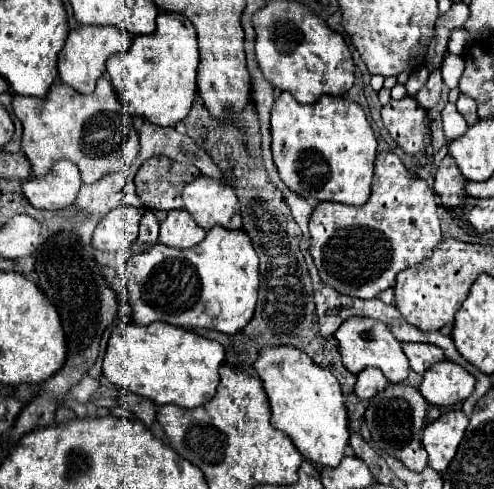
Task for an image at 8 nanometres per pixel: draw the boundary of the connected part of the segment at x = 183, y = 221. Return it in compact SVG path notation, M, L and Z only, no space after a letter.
M172 211L160 223L158 243L176 247L176 249L188 249L198 245L204 237L206 237L206 231L196 225L196 221L190 217L188 211Z

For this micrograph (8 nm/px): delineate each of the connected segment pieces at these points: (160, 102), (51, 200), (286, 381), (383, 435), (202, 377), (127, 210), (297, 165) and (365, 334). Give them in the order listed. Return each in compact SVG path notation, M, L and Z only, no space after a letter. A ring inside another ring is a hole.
M158 13L156 31L152 35L134 37L128 51L108 59L106 69L120 103L132 117L142 117L160 127L174 127L188 117L196 99L198 61L200 53L192 23L178 13Z
M58 161L44 177L30 177L22 183L22 195L36 209L62 211L74 203L82 185L80 171L70 161Z
M286 345L264 349L254 369L258 371L270 399L270 425L286 433L304 459L322 467L336 467L346 455L350 439L348 411L338 379L328 369L318 367L304 351Z
M388 385L382 393L370 399L366 409L366 425L372 433L374 443L388 455L400 459L408 469L422 471L426 463L426 449L422 447L422 431L428 423L440 417L440 409L430 405L418 389L408 385Z
M122 323L114 329L102 361L102 373L114 385L148 397L156 405L176 403L194 409L208 403L218 387L218 369L224 363L224 347L182 327L152 323Z
M120 205L112 209L94 229L92 247L102 251L124 251L138 237L142 209Z
M280 93L272 107L272 153L280 179L294 193L316 201L338 201L360 207L370 197L374 177L376 137L362 107L344 97L320 97L314 105L300 105L290 93Z
M350 317L338 327L334 337L338 339L338 351L342 355L342 363L350 373L358 375L366 367L376 367L386 375L390 383L402 383L408 377L408 359L402 351L402 343L390 333L390 329L384 323L376 319Z

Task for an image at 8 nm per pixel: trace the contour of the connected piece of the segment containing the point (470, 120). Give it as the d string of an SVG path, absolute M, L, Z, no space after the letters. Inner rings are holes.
M460 95L458 101L456 101L456 105L458 105L458 111L460 111L460 115L466 119L468 125L474 125L474 123L478 121L478 115L476 115L476 103L472 101L472 97Z

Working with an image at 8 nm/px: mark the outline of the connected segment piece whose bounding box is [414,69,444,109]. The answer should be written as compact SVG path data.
M436 69L434 73L430 73L426 85L414 95L414 99L418 101L418 105L424 105L424 109L434 109L440 101L440 93L442 93L442 75L440 69Z

